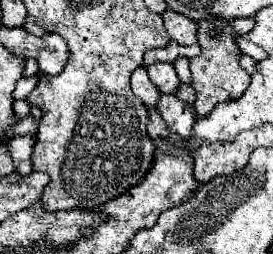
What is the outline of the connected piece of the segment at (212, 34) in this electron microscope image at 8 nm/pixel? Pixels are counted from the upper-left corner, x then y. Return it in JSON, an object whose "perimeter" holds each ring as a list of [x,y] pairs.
{"perimeter":[[[205,19],[199,25],[197,37],[201,45],[201,55],[189,59],[189,69],[191,69],[191,87],[197,93],[197,99],[193,103],[197,117],[207,115],[217,101],[229,101],[237,99],[243,95],[243,91],[249,87],[249,73],[241,69],[239,65],[239,49],[235,45],[235,33],[231,31],[231,23],[225,19]]]}

